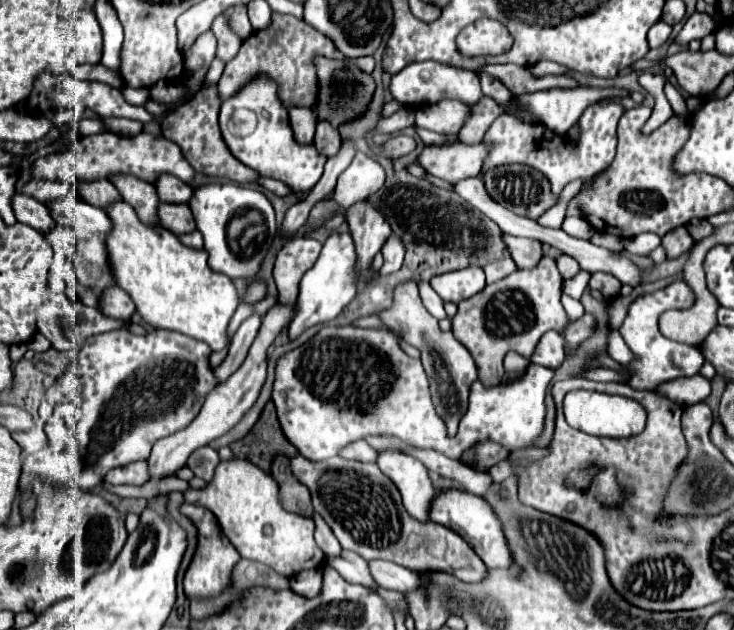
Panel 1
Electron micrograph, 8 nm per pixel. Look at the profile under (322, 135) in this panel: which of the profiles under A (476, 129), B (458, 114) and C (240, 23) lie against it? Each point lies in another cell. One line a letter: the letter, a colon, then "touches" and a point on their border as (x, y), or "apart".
A: apart
B: apart
C: apart

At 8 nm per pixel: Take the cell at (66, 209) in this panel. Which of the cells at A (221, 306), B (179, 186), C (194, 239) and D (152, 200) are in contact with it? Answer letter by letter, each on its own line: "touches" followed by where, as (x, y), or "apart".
A: touches (111, 222)
B: apart
C: apart
D: apart

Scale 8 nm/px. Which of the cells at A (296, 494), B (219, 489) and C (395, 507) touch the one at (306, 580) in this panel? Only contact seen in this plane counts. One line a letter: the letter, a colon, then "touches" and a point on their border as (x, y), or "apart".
A: apart
B: touches (304, 570)
C: apart

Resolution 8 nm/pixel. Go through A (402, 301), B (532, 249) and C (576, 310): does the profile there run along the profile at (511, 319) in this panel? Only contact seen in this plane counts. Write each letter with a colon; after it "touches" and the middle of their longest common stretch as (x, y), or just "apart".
A: touches (467, 350)
B: touches (533, 267)
C: touches (567, 317)

